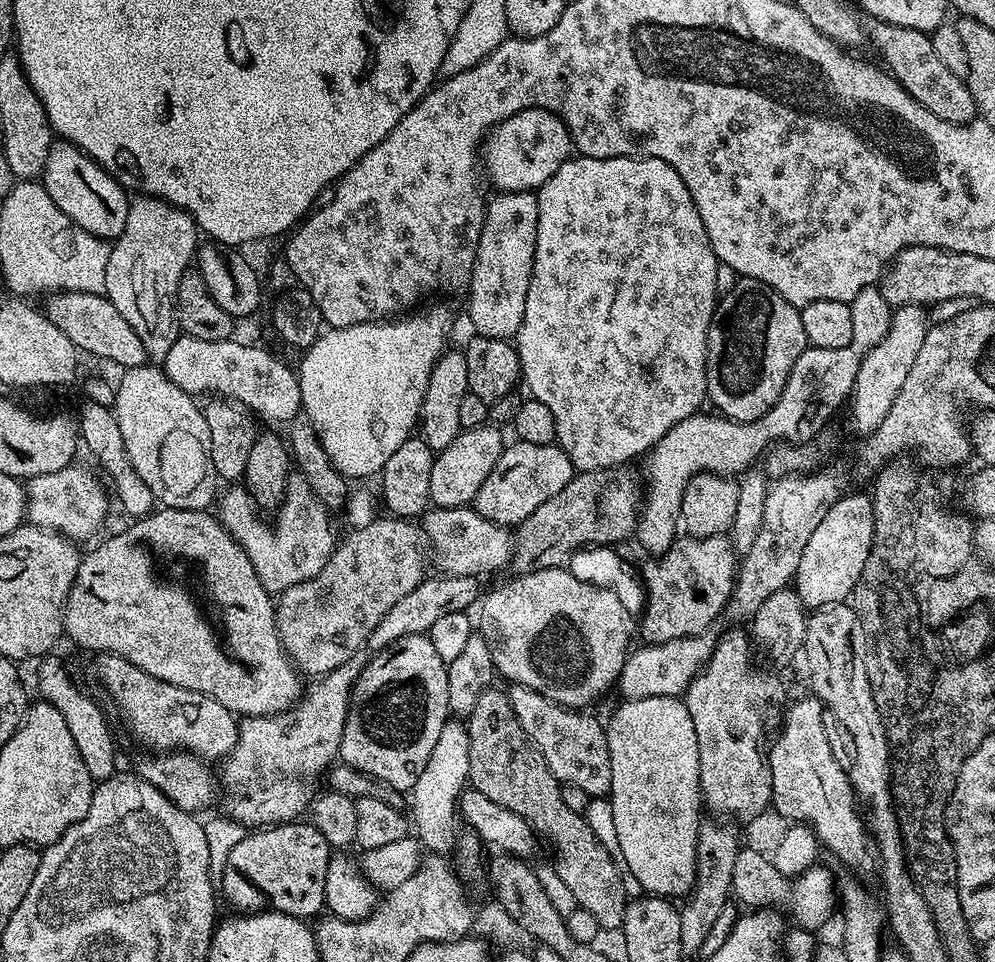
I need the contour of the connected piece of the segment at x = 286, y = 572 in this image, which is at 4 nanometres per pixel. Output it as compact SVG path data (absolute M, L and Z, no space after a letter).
M296 470L289 475L288 487L284 490L284 499L275 513L276 525L271 528L260 521L261 513L252 503L252 496L243 486L232 486L224 497L221 495L218 519L224 528L242 546L250 558L262 586L269 594L279 594L298 582L314 578L326 567L332 552L336 549L338 535L332 529L329 509L314 494L310 482Z

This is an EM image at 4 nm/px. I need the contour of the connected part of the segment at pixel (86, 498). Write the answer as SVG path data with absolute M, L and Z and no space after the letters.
M69 466L54 474L38 474L26 484L26 516L40 528L49 528L73 542L88 540L108 516L108 496L100 480L84 468Z

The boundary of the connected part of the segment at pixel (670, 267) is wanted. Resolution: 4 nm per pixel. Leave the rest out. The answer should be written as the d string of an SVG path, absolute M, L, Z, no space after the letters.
M577 155L564 161L558 170L554 170L552 177L536 192L538 202L538 238L534 246L534 266L530 274L530 290L526 290L526 310L524 311L524 324L518 329L514 337L516 352L520 355L520 375L523 383L528 383L531 399L550 406L550 414L554 414L554 426L556 427L556 443L567 454L576 472L589 472L590 470L602 470L603 468L619 468L627 465L628 460L635 456L643 457L655 444L678 422L697 415L701 411L700 403L705 403L708 394L708 327L716 311L718 293L718 263L714 250L710 246L710 238L706 234L706 226L702 226L702 218L698 214L698 206L694 206L694 198L690 198L690 190L686 190L686 182L666 162L662 162L653 156L637 158L634 156L619 156L618 158L590 158Z

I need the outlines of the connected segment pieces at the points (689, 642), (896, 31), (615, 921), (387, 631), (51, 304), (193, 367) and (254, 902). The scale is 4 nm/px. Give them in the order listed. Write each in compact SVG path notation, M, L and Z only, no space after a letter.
M701 634L661 644L648 642L643 645L645 648L637 647L629 651L628 661L622 666L618 681L621 697L624 700L662 695L683 697L690 682L704 669L704 663L710 658L714 647L713 637L710 637L711 635Z
M872 20L867 25L866 36L870 44L880 51L887 71L908 91L909 96L926 106L930 114L942 118L942 122L955 124L969 124L977 119L974 94L970 94L965 77L954 74L938 58L929 33L919 32L917 28L903 28L881 20Z
M489 690L474 702L474 710L468 713L466 725L469 732L470 764L469 776L471 787L482 793L490 801L499 804L506 810L513 811L528 823L537 837L546 839L552 843L552 852L556 855L554 867L559 878L566 882L566 887L574 894L576 907L585 908L592 915L597 929L612 932L624 923L626 906L629 893L624 893L624 880L620 877L622 868L614 859L607 847L598 842L594 830L584 821L581 813L570 810L566 802L562 802L562 785L554 778L550 766L542 758L542 754L528 740L528 735L518 726L518 718L514 718L514 712L508 701L507 691L495 692Z
M443 574L429 575L421 582L417 588L410 590L406 598L398 598L390 610L386 610L386 618L374 626L370 634L366 648L369 653L375 654L389 644L393 644L398 638L403 636L419 636L426 634L442 614L458 614L459 612L468 612L469 609L481 599L480 592L481 581L474 576L446 576Z
M53 292L44 302L43 313L70 338L70 342L81 353L89 352L100 360L121 364L124 370L141 367L148 360L148 352L142 346L142 340L138 334L134 334L134 326L130 326L130 322L126 322L126 318L114 310L107 296L89 292Z
M183 334L177 335L174 346L170 346L170 350L166 354L166 358L162 362L164 373L170 378L170 382L174 382L174 386L178 386L184 392L189 392L193 398L200 398L203 392L212 392L208 394L215 394L220 398L227 398L229 401L235 402L237 405L243 406L249 413L255 414L261 421L264 420L284 420L283 422L290 422L296 415L301 412L302 405L300 403L300 377L295 371L292 372L279 360L276 356L271 356L264 348L255 348L252 344L239 344L236 338L229 338L227 340L219 340L218 342L202 342L193 336L186 336Z
M311 822L265 826L259 830L249 831L230 852L230 856L226 858L224 871L218 876L218 888L222 896L224 891L225 898L236 907L233 909L244 914L271 910L287 916L319 917L325 911L326 870L333 855L332 845L326 842L326 838L322 838L322 834L318 834L318 830Z

